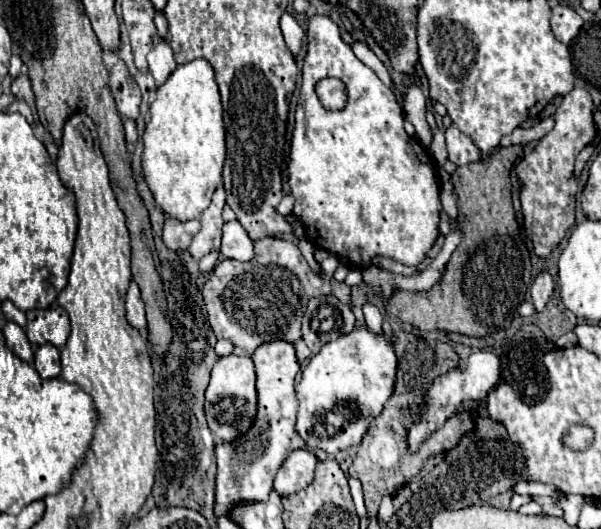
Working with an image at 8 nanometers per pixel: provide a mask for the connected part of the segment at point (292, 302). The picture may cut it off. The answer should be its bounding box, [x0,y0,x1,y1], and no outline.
[204,238,330,356]

